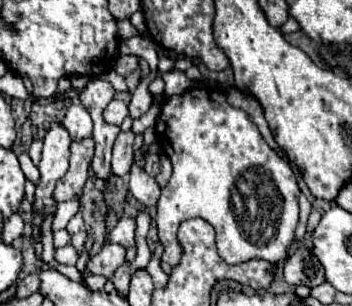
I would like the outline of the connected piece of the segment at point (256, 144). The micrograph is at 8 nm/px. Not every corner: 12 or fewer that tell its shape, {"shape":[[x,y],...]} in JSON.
{"shape":[[220,88],[164,96],[172,176],[162,262],[178,226],[216,230],[228,264],[284,260],[300,188]]}

